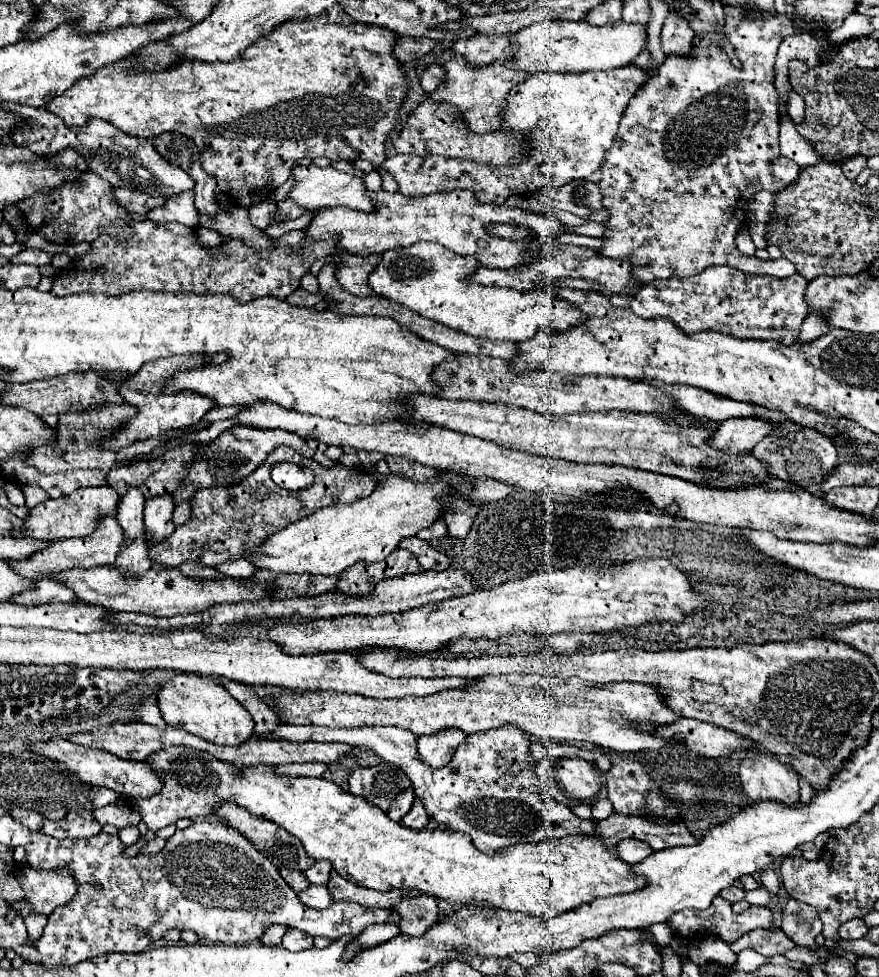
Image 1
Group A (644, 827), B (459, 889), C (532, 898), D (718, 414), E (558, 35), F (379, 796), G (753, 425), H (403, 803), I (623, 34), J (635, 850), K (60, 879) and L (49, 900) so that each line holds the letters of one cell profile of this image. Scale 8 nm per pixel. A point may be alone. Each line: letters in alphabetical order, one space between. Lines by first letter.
A
B C
D
E I
F
G
H
J
K L

